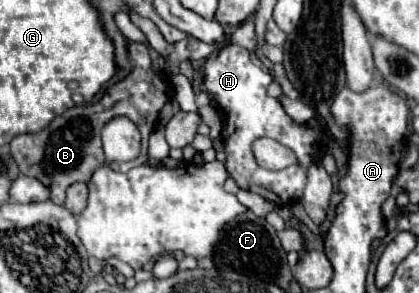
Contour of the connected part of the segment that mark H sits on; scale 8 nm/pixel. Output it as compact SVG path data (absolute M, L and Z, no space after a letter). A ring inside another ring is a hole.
M233 44L217 54L211 54L203 64L203 78L201 78L201 92L213 96L217 108L223 116L223 142L225 142L225 156L227 156L227 172L237 182L241 190L255 192L261 198L273 202L275 206L291 204L303 198L303 190L307 184L307 170L311 164L319 162L319 140L321 130L309 124L297 124L289 118L283 104L277 98L267 94L267 86L271 84L271 76L267 70L259 68L251 62L249 50ZM259 136L269 136L279 140L281 144L289 146L297 162L283 170L265 170L261 168L251 152L251 142Z

